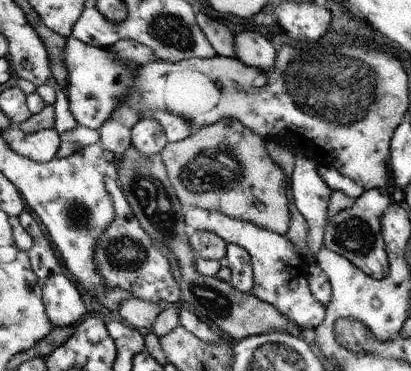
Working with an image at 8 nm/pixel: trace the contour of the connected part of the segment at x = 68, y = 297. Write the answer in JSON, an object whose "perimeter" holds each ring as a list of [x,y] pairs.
{"perimeter":[[[60,273],[43,281],[42,285],[43,301],[51,323],[57,327],[76,326],[86,313],[86,305],[74,281]]]}

